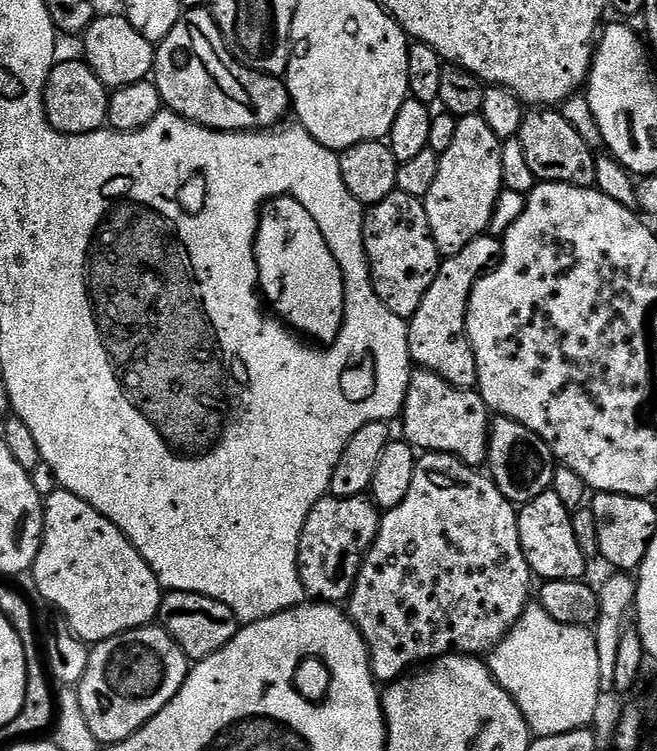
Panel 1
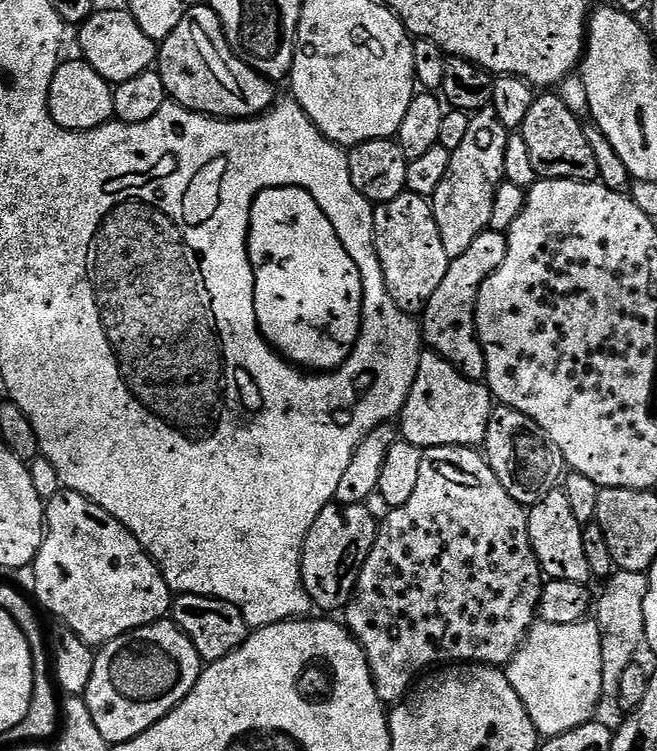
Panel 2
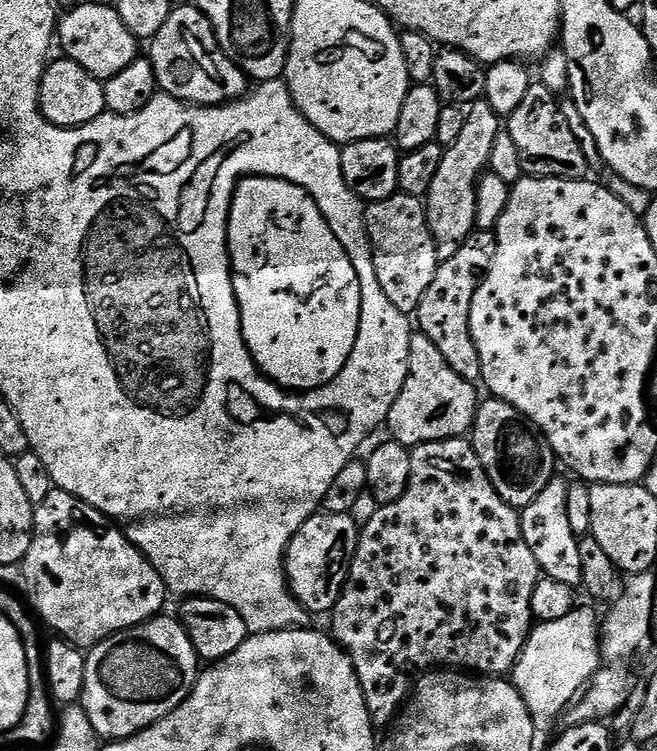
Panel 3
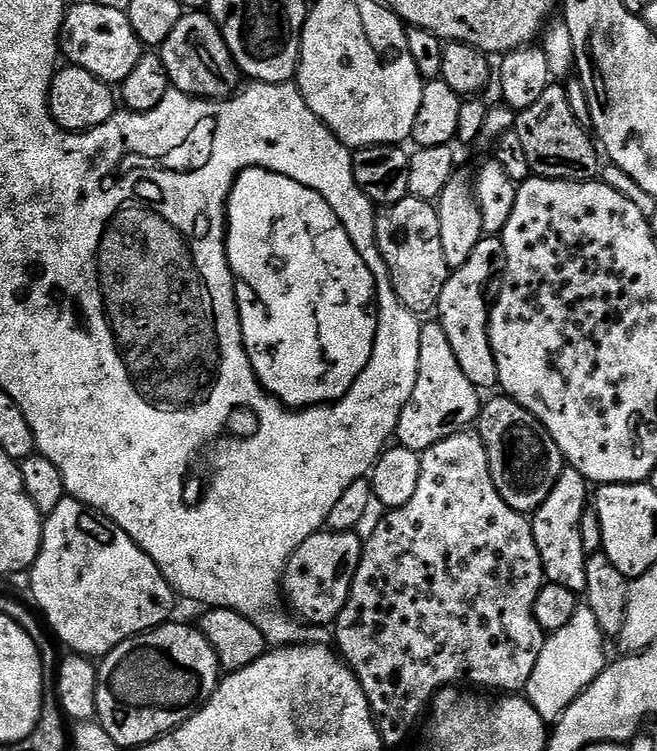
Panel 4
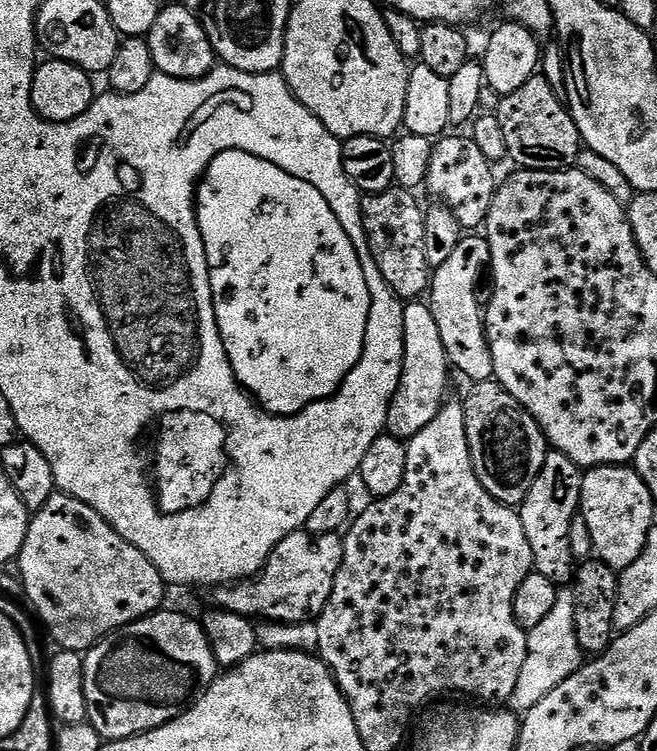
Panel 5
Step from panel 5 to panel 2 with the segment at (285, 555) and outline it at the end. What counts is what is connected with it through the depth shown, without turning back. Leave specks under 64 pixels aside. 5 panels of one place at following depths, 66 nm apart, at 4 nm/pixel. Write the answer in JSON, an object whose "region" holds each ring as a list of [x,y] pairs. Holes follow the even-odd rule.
{"region":[[[363,503],[354,505],[328,504],[314,518],[300,549],[300,580],[307,599],[320,608],[341,607],[345,599],[344,583],[357,571],[367,551],[376,539],[377,517],[372,517]]]}

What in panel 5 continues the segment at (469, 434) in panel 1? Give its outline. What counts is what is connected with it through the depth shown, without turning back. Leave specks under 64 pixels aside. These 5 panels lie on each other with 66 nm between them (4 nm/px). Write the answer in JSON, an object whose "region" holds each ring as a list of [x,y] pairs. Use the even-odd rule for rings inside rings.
{"region":[[[424,302],[405,303],[404,378],[400,381],[396,397],[388,411],[387,435],[407,442],[427,424],[434,422],[434,418],[449,399],[448,372],[450,373],[450,365],[446,346],[442,346],[442,334],[438,330],[438,322],[434,322],[431,307]]]}

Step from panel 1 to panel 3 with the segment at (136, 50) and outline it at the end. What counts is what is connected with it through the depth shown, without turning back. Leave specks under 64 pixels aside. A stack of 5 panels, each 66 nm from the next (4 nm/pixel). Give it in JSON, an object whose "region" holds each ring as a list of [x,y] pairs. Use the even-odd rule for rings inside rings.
{"region":[[[81,2],[77,8],[67,9],[58,24],[58,44],[64,47],[63,55],[78,62],[97,80],[103,82],[126,70],[130,62],[138,59],[138,41],[134,33],[122,22],[120,13],[109,4]]]}

